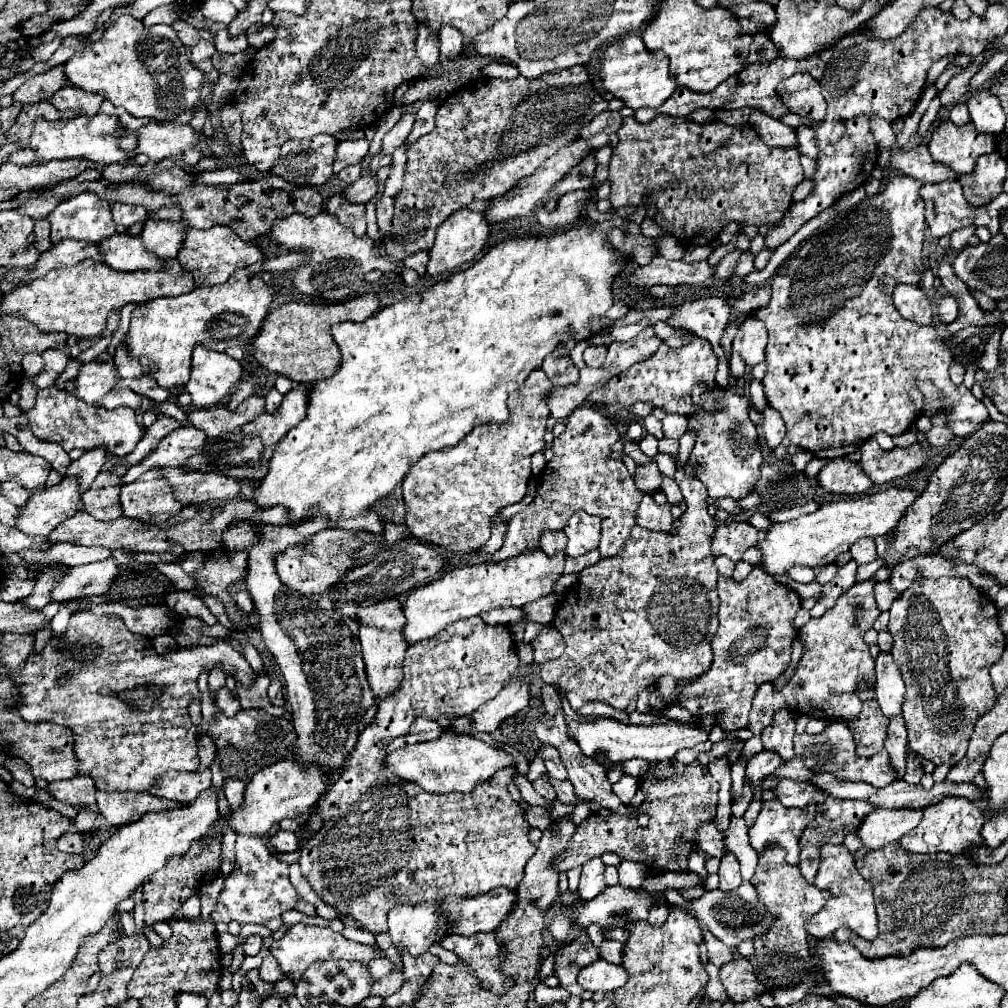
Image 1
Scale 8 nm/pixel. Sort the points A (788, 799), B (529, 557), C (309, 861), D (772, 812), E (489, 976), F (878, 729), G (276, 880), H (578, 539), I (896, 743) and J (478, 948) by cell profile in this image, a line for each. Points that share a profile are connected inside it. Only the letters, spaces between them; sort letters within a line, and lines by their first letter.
A
B
C
D
E J
F
G
H
I

